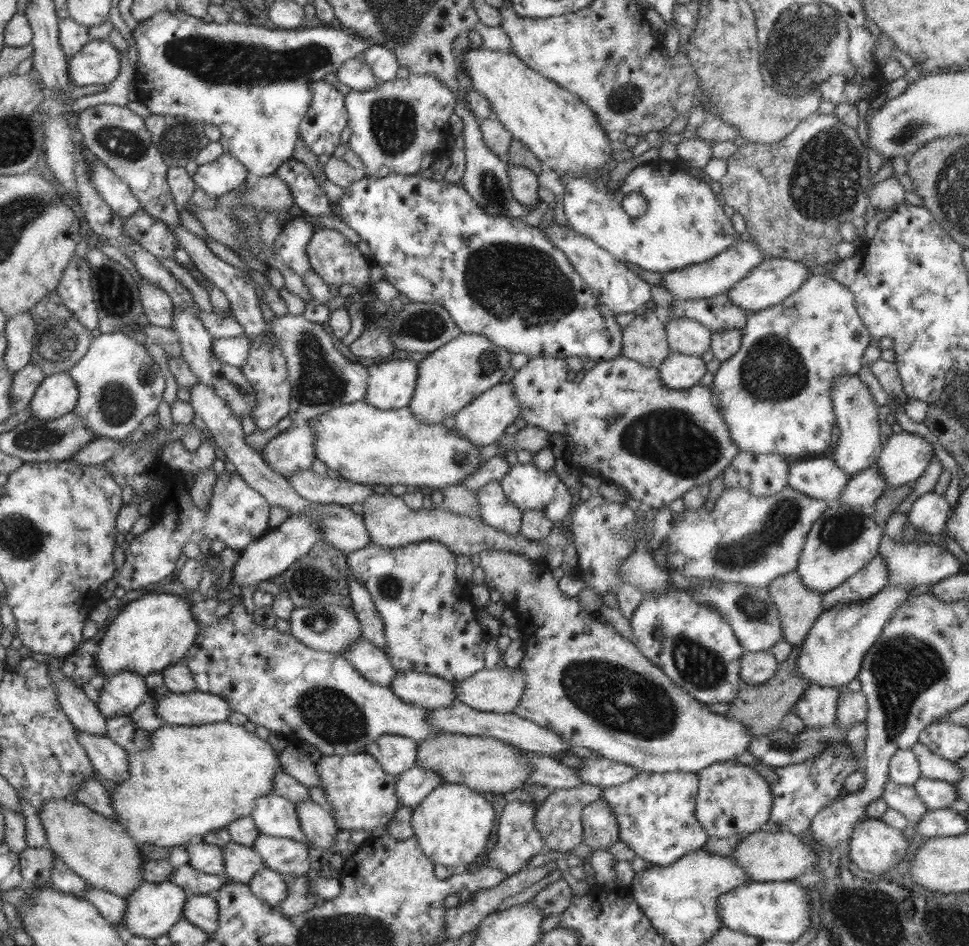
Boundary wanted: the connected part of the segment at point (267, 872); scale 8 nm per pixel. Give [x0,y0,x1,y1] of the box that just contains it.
[247,868,289,907]

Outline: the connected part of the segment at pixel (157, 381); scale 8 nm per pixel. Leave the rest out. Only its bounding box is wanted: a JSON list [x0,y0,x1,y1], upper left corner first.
[68,333,166,439]

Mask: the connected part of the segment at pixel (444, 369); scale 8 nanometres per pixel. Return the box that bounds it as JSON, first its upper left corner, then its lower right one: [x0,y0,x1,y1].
[408,332,512,423]

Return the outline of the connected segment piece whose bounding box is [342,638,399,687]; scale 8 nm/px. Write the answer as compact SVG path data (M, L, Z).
M362 638L356 640L346 652L342 652L364 678L390 687L399 670L392 666L391 660L383 649Z

